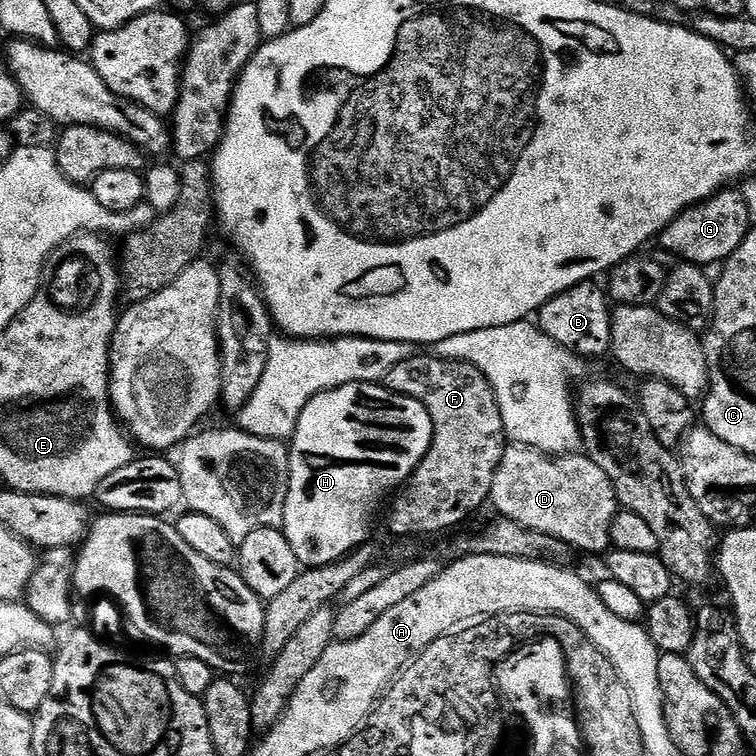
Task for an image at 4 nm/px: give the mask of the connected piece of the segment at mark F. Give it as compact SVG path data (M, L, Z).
M413 354L406 357L402 362L398 362L398 366L394 366L384 376L382 381L384 387L392 392L397 392L403 396L409 396L415 400L421 400L426 406L426 410L432 419L432 445L430 450L422 458L422 462L413 470L412 477L405 480L402 487L391 497L390 505L392 509L388 512L388 528L396 536L404 536L400 538L412 538L408 536L432 536L435 532L444 532L447 528L452 528L455 524L460 524L467 518L471 512L479 510L483 504L489 503L492 495L492 483L494 482L494 474L498 470L498 466L502 462L502 454L506 447L506 437L504 434L504 423L502 422L502 410L498 406L498 398L494 394L494 390L490 386L490 382L486 378L486 374L482 374L482 370L478 370L478 366L468 364L465 360L444 360L441 356L429 354L429 356L419 356Z

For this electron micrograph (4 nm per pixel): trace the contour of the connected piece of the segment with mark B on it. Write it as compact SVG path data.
M583 280L580 284L570 286L570 290L562 290L562 294L547 300L538 313L539 328L547 336L554 338L558 346L581 358L607 357L612 350L610 326L613 305L609 301L607 291L598 285L596 280Z

